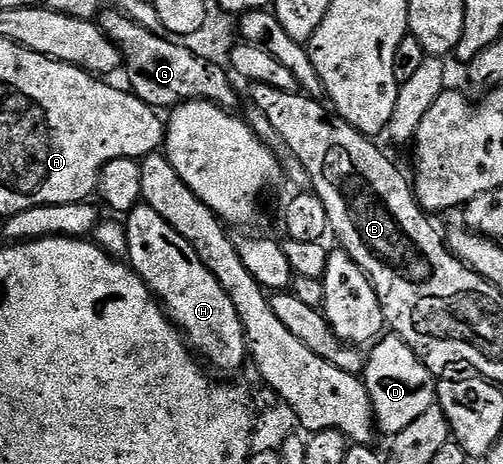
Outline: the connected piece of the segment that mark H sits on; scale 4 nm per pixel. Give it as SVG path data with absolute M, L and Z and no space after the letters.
M145 203L135 205L126 213L124 224L130 268L150 288L187 346L203 362L210 361L211 367L222 373L247 364L247 341L240 316L215 275L200 261L192 244Z

